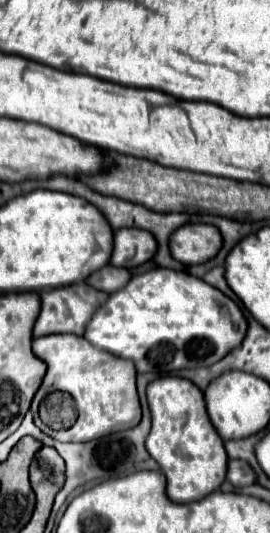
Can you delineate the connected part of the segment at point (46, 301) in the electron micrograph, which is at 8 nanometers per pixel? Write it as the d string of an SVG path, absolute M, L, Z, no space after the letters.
M83 282L41 292L41 312L39 312L35 326L33 326L33 338L47 336L47 334L81 336L85 332L85 322L89 322L89 318L93 316L91 298L93 298L93 310L97 310L97 306L101 306L101 302L105 302L107 294L101 294L99 290L89 290L89 286L85 286Z

